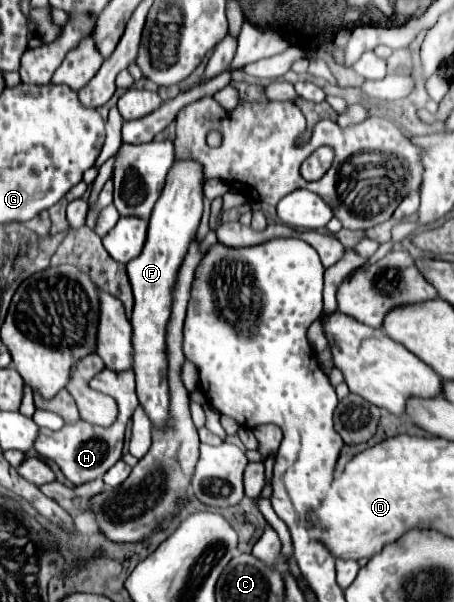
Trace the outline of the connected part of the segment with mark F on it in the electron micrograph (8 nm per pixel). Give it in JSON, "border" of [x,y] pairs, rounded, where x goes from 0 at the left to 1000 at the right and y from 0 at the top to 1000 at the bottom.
{"border":[[[385,264],[368,287],[363,314],[346,331],[315,417],[280,437],[284,467],[297,490],[293,510],[293,616],[302,626],[306,669],[319,676],[337,709],[355,709],[372,696],[372,640],[368,640],[368,590],[363,590],[363,540],[377,523],[377,480],[394,440],[412,420],[447,354],[447,274],[425,264]]]}

